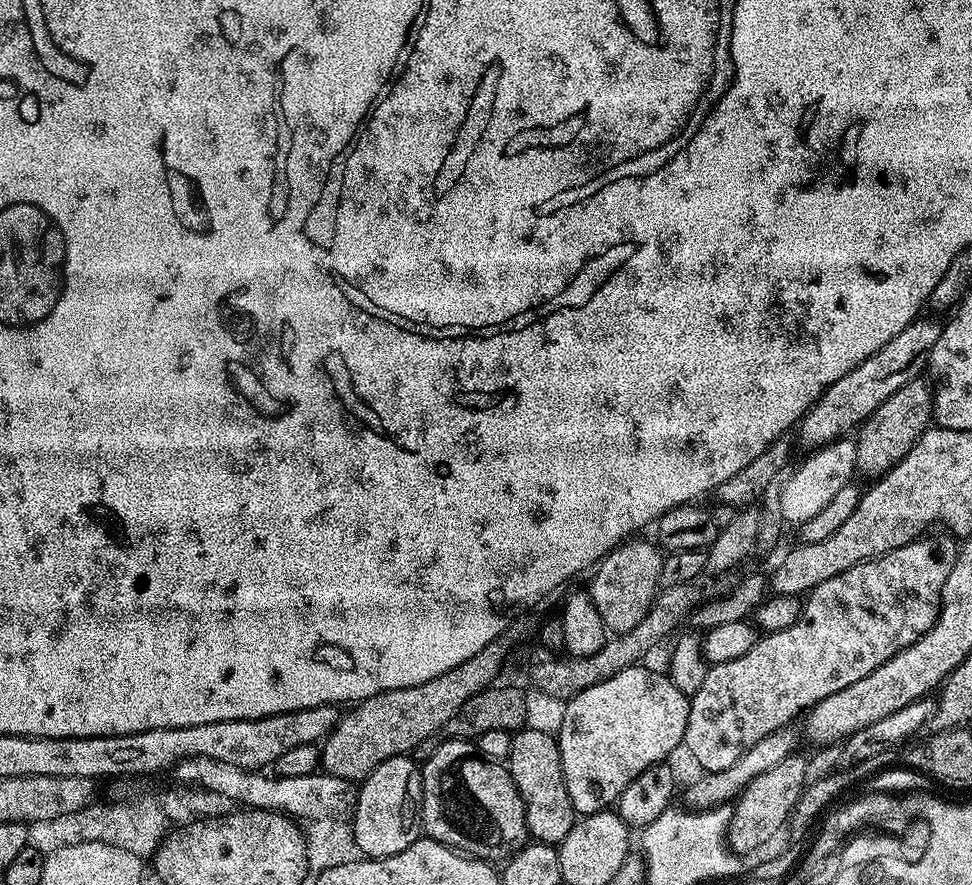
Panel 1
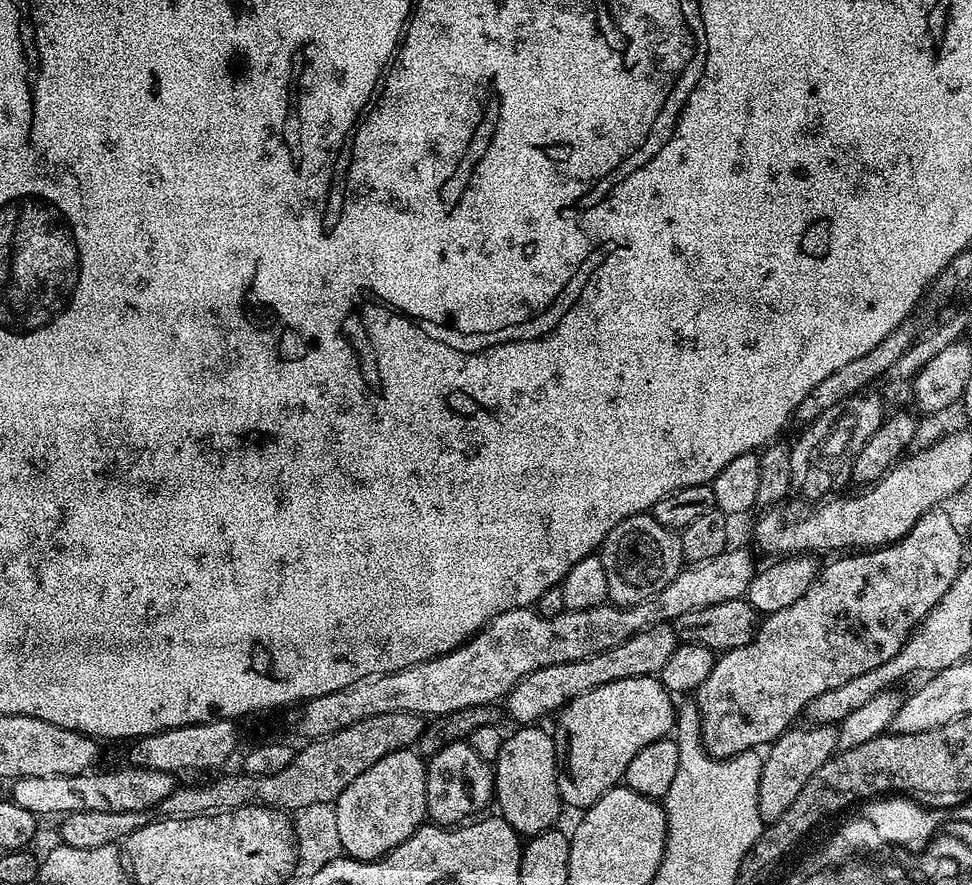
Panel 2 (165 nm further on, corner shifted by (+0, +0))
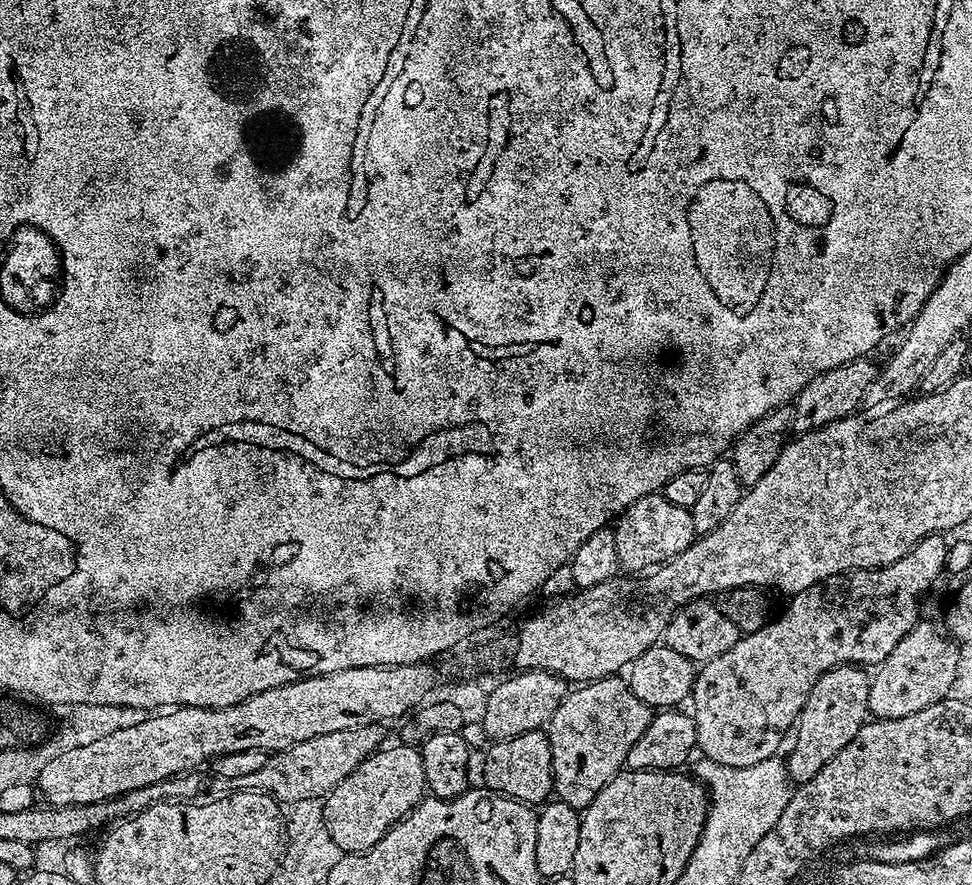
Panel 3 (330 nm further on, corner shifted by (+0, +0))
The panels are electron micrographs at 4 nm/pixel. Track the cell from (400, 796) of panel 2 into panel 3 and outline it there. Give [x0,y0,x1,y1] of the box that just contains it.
[324,742,426,854]

